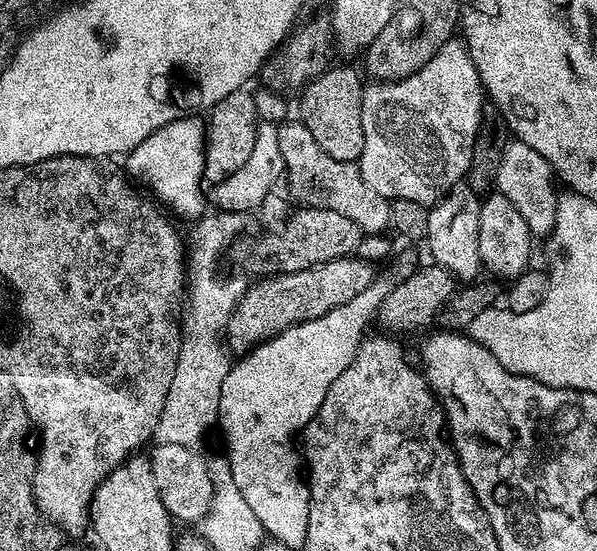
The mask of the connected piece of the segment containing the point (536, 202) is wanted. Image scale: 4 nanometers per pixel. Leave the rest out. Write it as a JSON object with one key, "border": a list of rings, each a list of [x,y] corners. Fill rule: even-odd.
{"border":[[[510,139],[506,142],[503,151],[503,158],[500,159],[500,167],[496,182],[497,192],[504,195],[520,211],[524,223],[528,223],[531,234],[535,238],[549,238],[554,232],[556,223],[556,203],[558,193],[556,192],[556,174],[550,164],[537,151],[532,151],[528,143],[517,139]]]}

